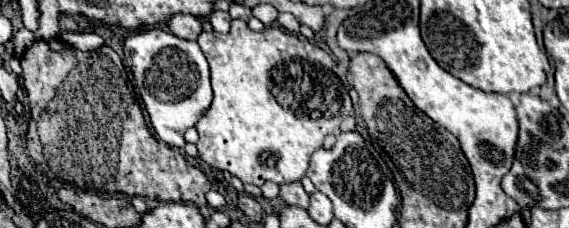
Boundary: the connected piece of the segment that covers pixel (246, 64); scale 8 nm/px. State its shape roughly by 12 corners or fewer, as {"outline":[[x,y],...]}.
{"outline":[[280,26],[202,32],[200,158],[300,182],[352,114],[332,56]]}

